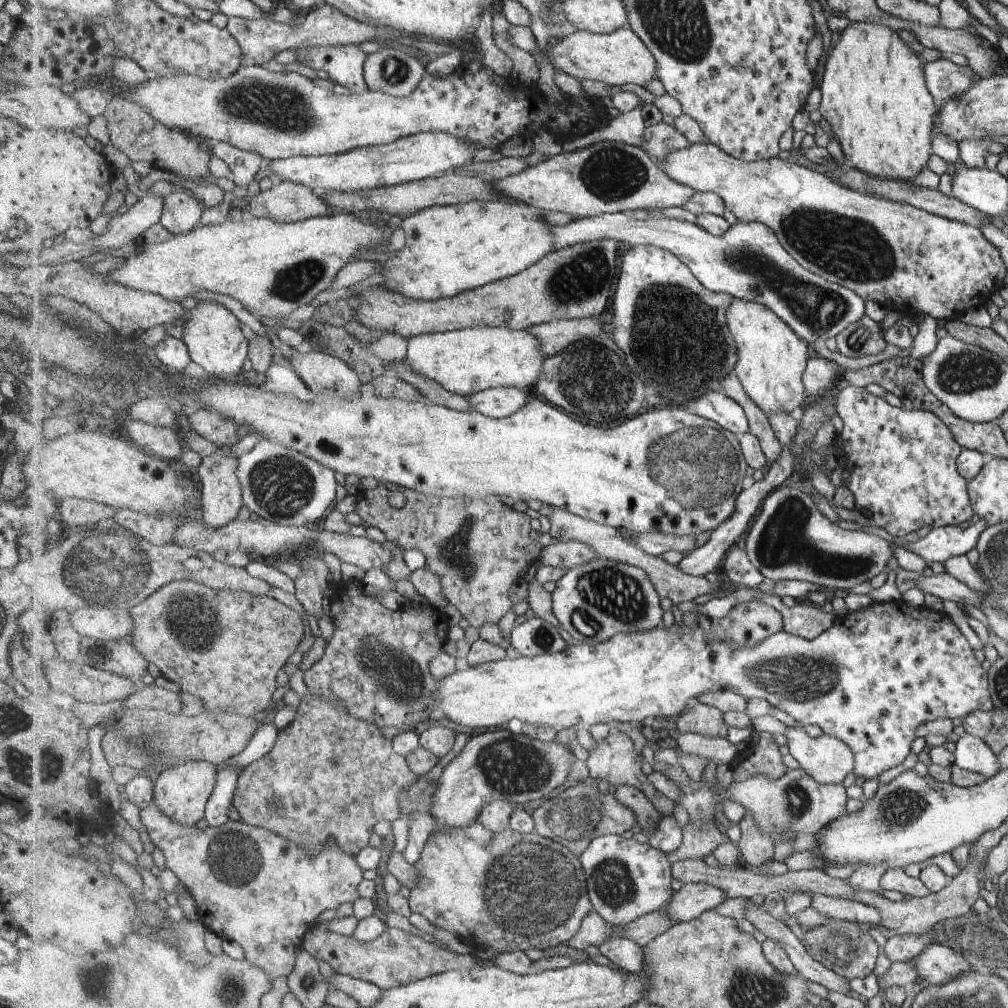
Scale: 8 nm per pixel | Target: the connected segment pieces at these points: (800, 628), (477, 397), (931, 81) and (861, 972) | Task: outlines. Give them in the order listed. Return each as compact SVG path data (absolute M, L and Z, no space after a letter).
M761 594L756 601L764 602L773 606L775 610L782 613L784 620L784 631L808 640L818 638L829 628L833 628L837 620L834 613L823 612L813 603L799 601L793 608L783 604L782 598L777 595Z
M516 387L491 388L467 397L473 402L473 411L501 419L515 415L523 410L531 399L529 392Z
M947 57L927 62L923 68L926 89L941 103L967 91L974 72L968 66L956 66Z
M831 918L827 924L815 928L813 932L803 933L801 942L805 946L809 944L813 948L820 949L823 952L821 963L825 967L833 968L839 975L849 980L867 978L875 970L875 961L879 948L875 943L875 938L869 934L868 930L861 930L859 925L859 922Z

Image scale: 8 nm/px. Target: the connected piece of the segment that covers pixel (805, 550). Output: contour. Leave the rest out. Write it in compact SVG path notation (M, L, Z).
M781 487L774 491L762 504L761 513L749 530L747 540L748 558L751 563L771 581L801 580L819 584L823 589L835 590L840 594L843 590L851 590L855 586L873 580L883 572L884 566L893 557L893 545L890 539L880 532L868 528L846 526L840 528L817 508L811 496L797 488Z

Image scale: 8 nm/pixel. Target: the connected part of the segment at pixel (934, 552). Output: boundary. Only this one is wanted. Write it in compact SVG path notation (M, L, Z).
M979 518L969 528L959 526L933 527L917 542L903 544L907 551L917 554L925 562L943 562L965 555L976 547L979 534L987 527L987 520Z

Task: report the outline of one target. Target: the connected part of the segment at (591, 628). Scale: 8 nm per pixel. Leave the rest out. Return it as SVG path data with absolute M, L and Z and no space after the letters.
M603 557L568 570L552 592L559 623L571 640L584 644L602 644L619 634L657 629L663 623L661 599L643 568Z

